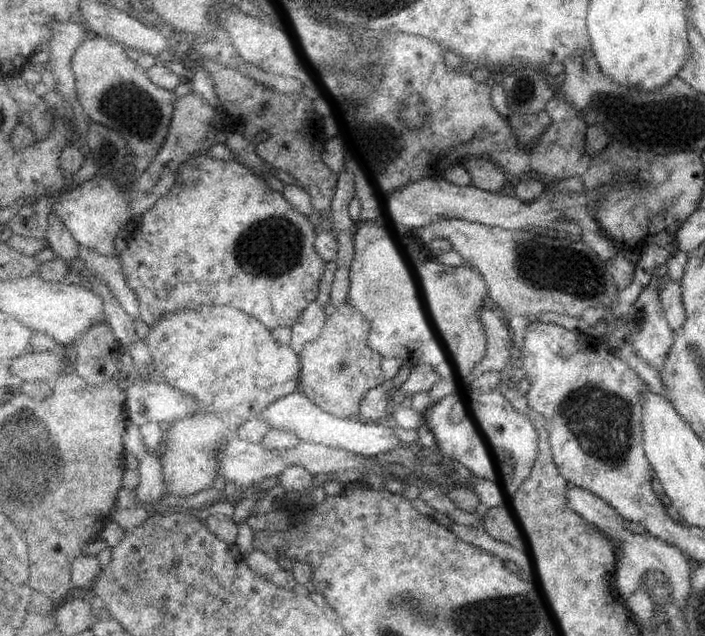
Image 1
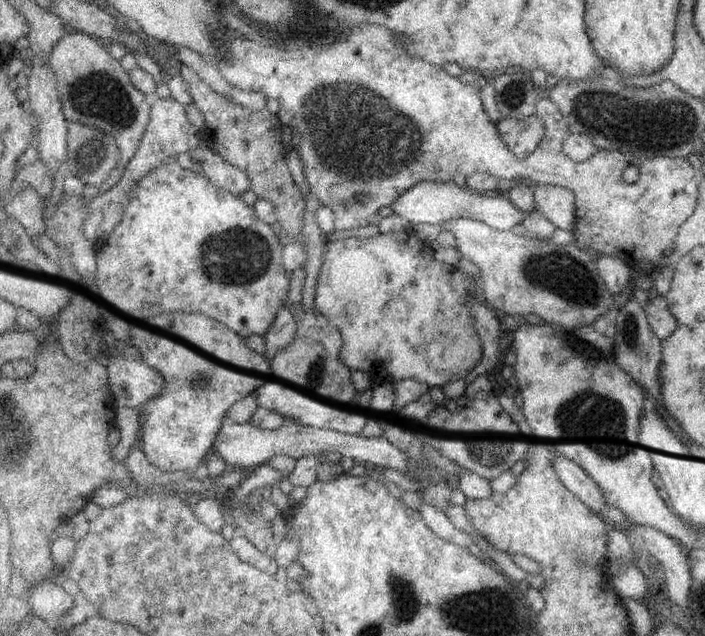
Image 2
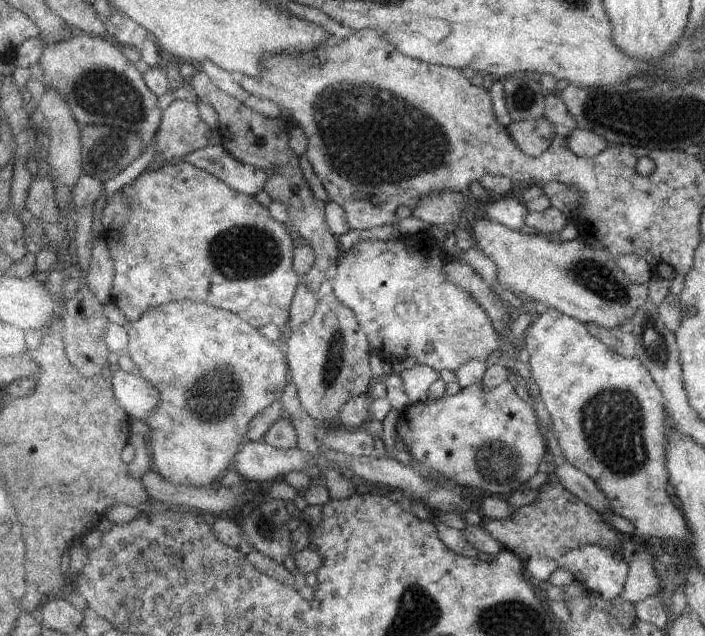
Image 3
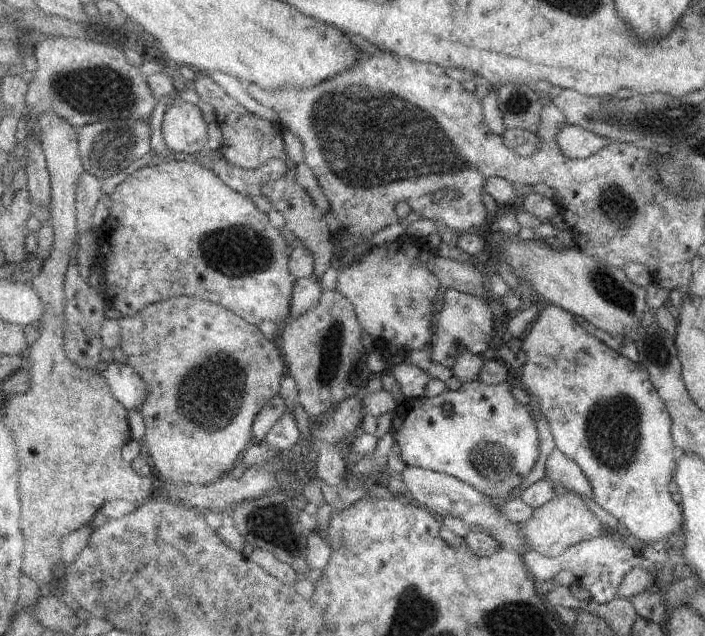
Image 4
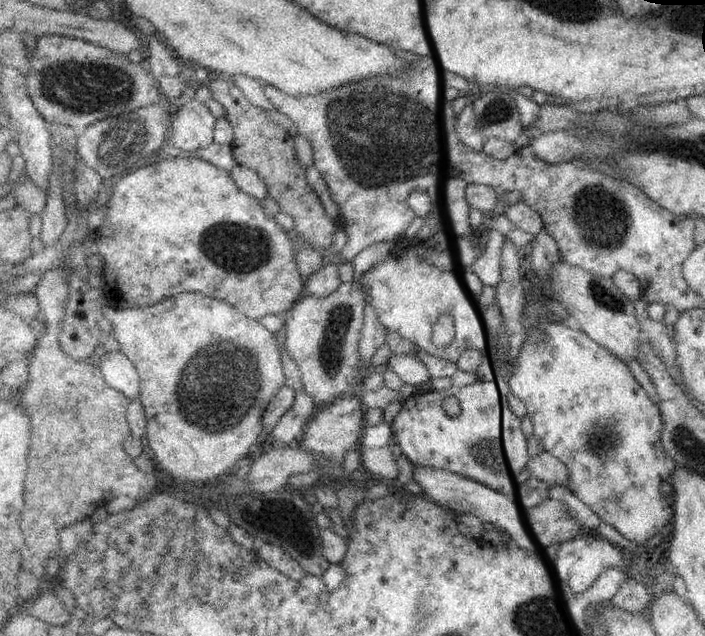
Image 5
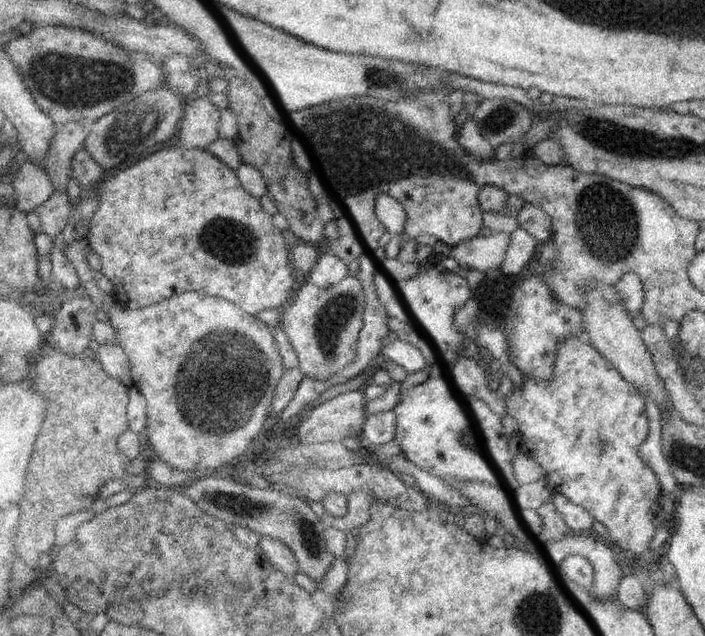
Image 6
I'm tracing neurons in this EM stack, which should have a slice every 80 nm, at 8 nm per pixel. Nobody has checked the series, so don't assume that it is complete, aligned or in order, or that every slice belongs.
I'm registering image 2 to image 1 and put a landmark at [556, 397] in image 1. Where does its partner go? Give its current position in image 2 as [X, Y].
[548, 403]

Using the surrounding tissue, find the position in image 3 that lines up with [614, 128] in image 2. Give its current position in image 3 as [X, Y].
[627, 124]

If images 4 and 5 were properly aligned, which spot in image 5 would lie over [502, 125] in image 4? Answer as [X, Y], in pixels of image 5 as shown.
[486, 128]

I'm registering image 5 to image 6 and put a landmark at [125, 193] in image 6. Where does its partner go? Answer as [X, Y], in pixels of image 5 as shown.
[123, 197]

